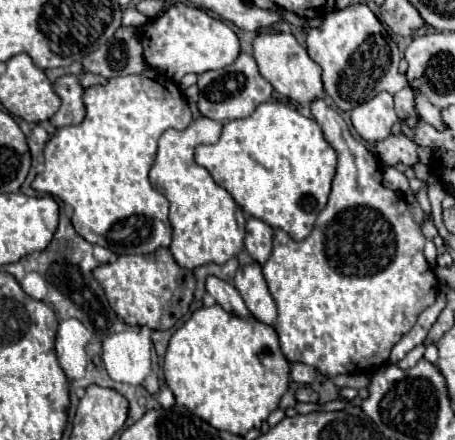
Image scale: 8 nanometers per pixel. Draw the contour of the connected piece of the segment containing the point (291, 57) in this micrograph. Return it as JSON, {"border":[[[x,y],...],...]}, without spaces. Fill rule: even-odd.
{"border":[[[283,32],[257,34],[257,38],[253,40],[253,56],[259,66],[261,76],[281,96],[285,96],[289,100],[297,100],[301,104],[309,104],[311,100],[325,96],[323,82],[321,82],[321,68],[309,58],[307,50],[297,44],[293,34],[283,34]]]}

